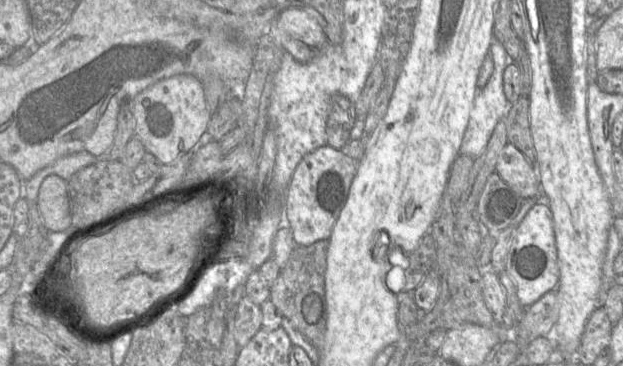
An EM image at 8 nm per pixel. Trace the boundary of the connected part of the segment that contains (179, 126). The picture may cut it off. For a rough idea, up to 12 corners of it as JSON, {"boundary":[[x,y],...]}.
{"boundary":[[175,75],[132,99],[135,136],[169,164],[211,120],[203,84]]}

